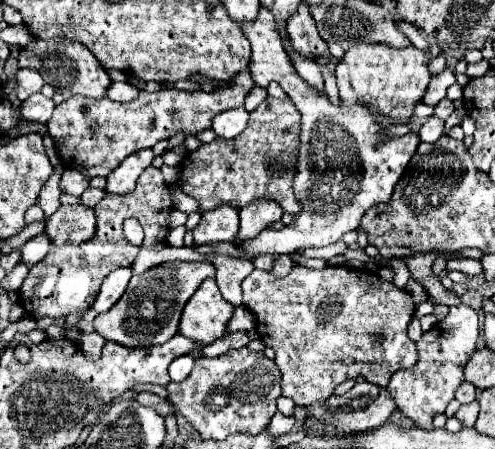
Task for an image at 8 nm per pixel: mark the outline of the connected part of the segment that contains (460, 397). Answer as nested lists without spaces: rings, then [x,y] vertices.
[[[462,382],[460,384],[460,388],[456,390],[456,396],[454,396],[460,404],[470,404],[470,402],[474,402],[476,400],[476,388],[472,386],[472,384],[468,384],[468,382]]]

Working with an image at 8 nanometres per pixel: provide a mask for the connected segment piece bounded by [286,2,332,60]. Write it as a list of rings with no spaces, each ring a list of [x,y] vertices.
[[[304,2],[296,10],[296,14],[288,20],[286,28],[288,28],[290,42],[292,42],[294,50],[300,52],[304,58],[308,58],[308,60],[318,60],[318,58],[332,60],[328,44],[320,38],[316,24],[314,24],[314,20],[308,12],[308,6]]]

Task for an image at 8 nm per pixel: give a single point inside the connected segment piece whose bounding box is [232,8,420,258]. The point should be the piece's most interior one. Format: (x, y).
(343, 170)

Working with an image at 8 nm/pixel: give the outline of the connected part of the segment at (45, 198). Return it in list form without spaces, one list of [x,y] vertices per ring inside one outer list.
[[[54,172],[50,176],[48,184],[42,188],[40,198],[38,198],[38,206],[44,210],[46,218],[52,216],[60,208],[60,194],[62,194],[62,190],[60,190],[60,176]]]

